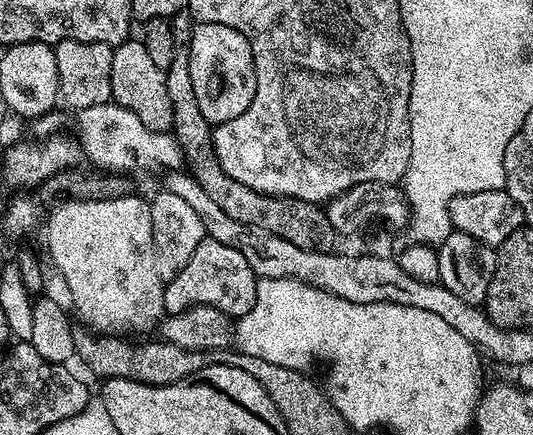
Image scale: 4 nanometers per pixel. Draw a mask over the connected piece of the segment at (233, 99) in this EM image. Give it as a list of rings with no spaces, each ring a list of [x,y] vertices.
[[[201,21],[193,24],[190,83],[194,83],[194,95],[198,95],[198,108],[210,124],[215,127],[230,119],[238,119],[238,115],[250,107],[250,99],[254,99],[256,90],[254,59],[248,40],[234,31],[234,27],[226,27],[222,23]]]

